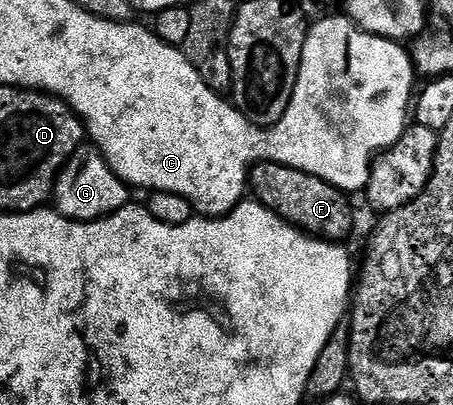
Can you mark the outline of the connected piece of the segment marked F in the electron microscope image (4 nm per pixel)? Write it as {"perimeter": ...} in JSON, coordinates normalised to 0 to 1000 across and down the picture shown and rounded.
{"perimeter":[[[572,400],[556,415],[552,469],[563,496],[596,514],[596,523],[605,523],[623,546],[638,548],[656,568],[669,568],[675,578],[704,583],[717,593],[759,593],[751,588],[764,585],[777,568],[777,509],[768,501],[770,481],[737,454],[728,454],[717,440],[704,440],[673,420],[640,415],[631,405],[611,400]]]}

